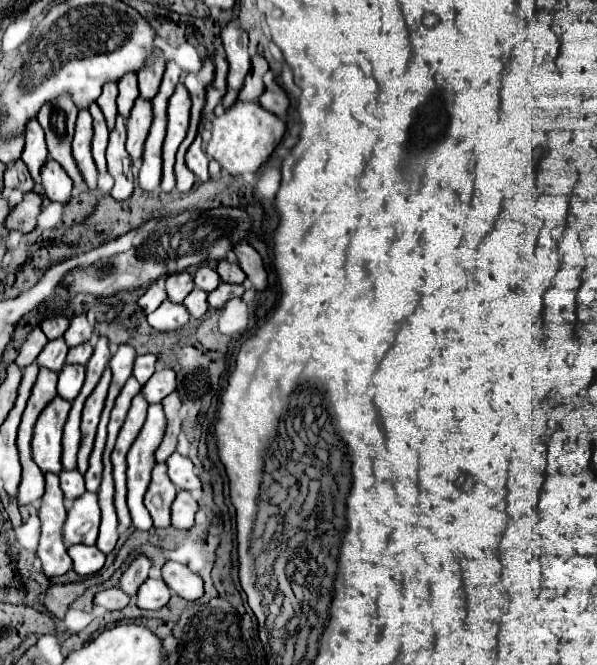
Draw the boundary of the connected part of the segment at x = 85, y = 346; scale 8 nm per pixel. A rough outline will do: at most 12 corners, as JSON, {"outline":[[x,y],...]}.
{"outline":[[92,343],[68,351],[66,363],[84,365],[92,357]]}

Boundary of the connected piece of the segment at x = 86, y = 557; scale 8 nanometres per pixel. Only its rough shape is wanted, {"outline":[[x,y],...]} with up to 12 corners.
{"outline":[[68,547],[74,571],[92,575],[102,569],[106,555],[98,547]]}

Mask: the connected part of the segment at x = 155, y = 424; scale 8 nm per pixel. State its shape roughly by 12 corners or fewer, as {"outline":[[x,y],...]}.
{"outline":[[150,405],[128,451],[128,509],[136,529],[150,529],[142,499],[166,429],[162,405]]}

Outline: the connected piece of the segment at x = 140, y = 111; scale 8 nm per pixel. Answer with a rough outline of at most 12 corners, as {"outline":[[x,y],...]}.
{"outline":[[138,97],[126,119],[126,151],[134,173],[152,125],[152,105]]}

